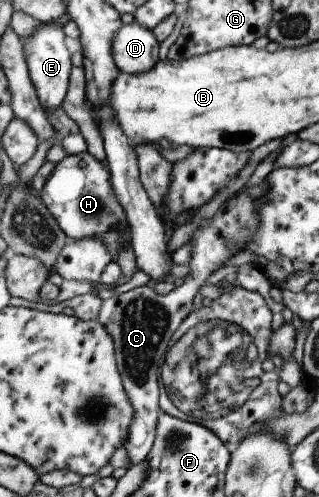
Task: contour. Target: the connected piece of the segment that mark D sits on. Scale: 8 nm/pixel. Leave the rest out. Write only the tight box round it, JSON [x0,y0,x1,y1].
[113,22,159,74]

